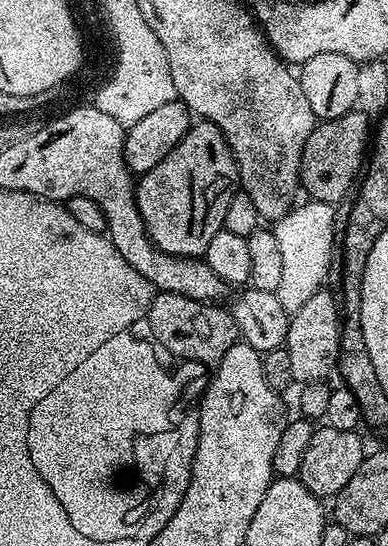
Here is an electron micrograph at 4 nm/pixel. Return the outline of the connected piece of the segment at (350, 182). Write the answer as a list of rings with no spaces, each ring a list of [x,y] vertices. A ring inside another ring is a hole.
[[[351,111],[331,121],[318,121],[312,135],[308,135],[300,155],[298,179],[309,200],[337,206],[338,201],[345,202],[351,196],[363,172],[372,141],[372,121],[370,123],[364,114],[358,112]]]

